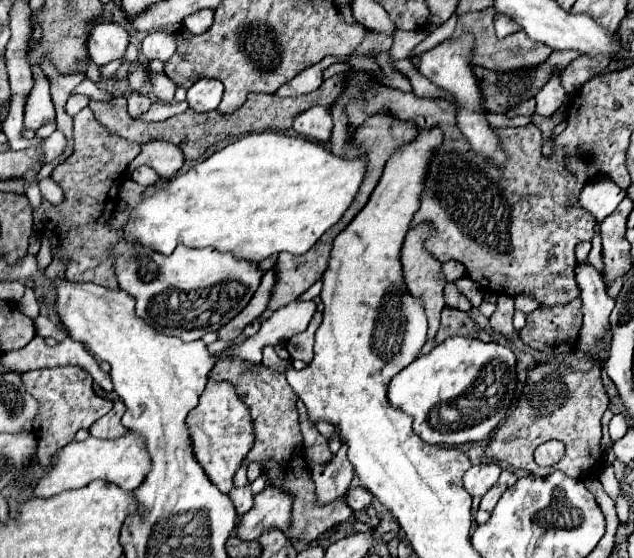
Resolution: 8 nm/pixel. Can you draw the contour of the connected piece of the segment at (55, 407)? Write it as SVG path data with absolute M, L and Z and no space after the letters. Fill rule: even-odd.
M55 367L55 369L35 369L21 375L25 389L39 401L39 413L33 421L33 429L39 437L37 461L43 469L49 467L55 451L63 449L75 439L79 429L89 429L99 417L111 411L113 401L95 395L91 375L81 367Z

